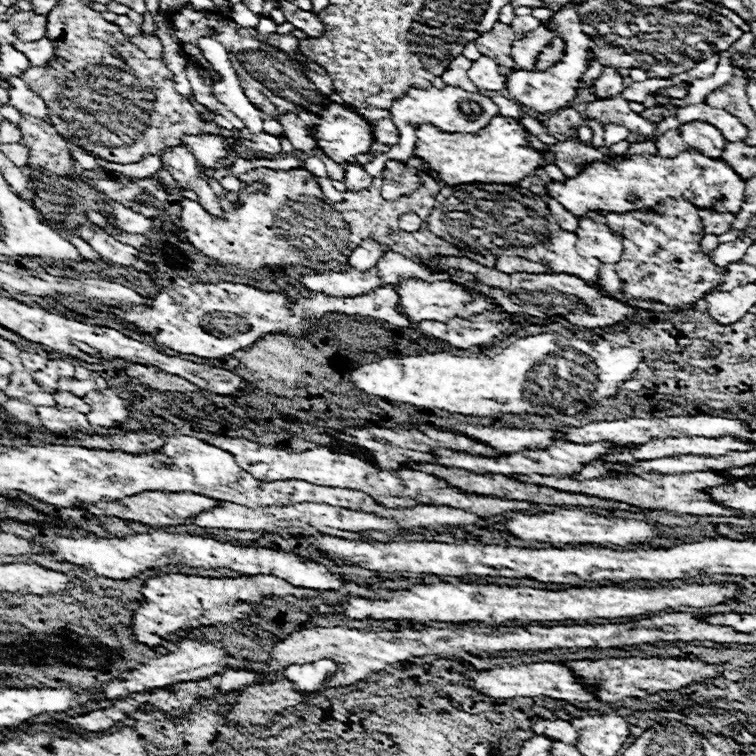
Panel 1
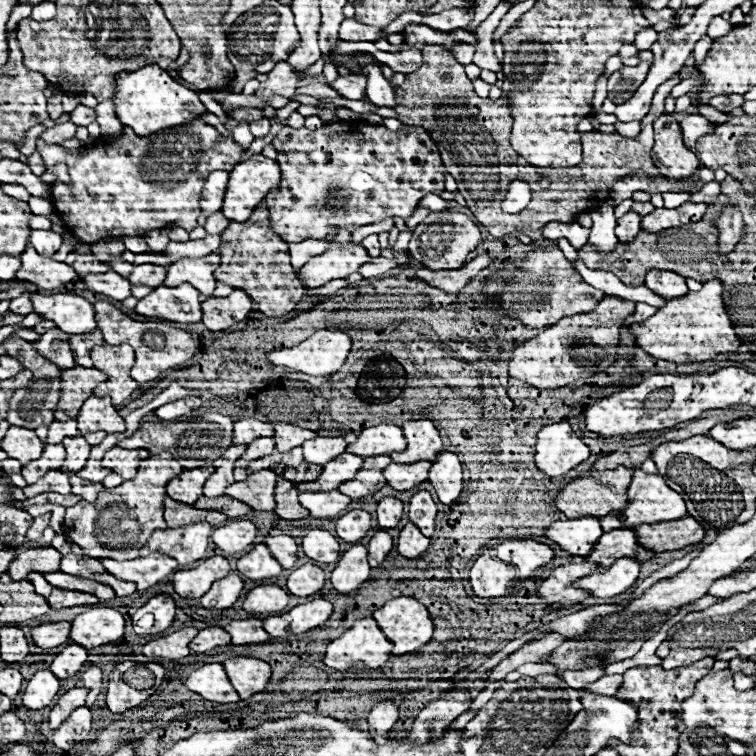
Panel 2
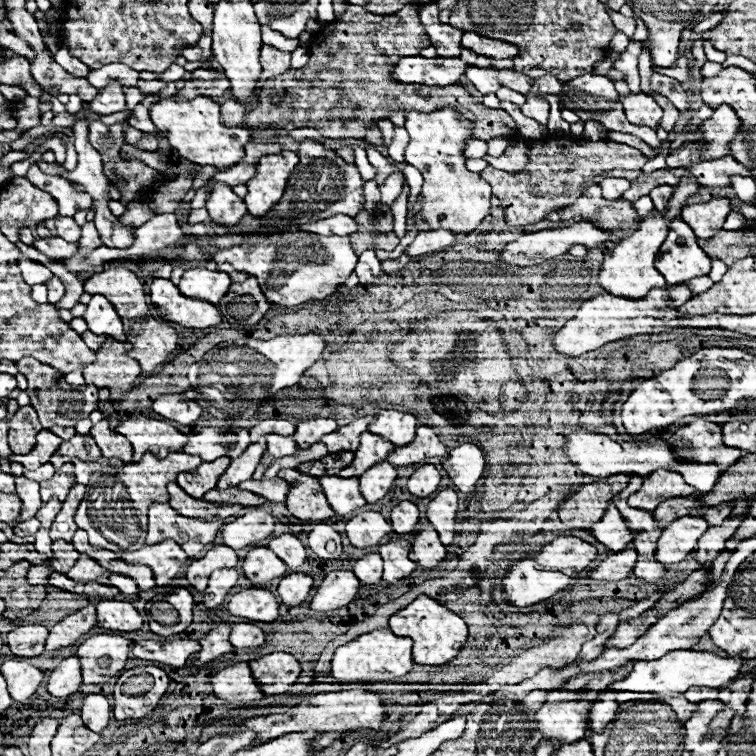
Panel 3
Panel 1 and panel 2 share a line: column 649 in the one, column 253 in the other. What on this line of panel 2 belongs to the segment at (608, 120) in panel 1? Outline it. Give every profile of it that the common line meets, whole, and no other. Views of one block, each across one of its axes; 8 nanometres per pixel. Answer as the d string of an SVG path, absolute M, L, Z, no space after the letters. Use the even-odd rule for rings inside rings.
M268 118L266 120L254 120L254 122L248 124L248 128L256 138L262 138L262 136L266 136L270 132L270 120Z

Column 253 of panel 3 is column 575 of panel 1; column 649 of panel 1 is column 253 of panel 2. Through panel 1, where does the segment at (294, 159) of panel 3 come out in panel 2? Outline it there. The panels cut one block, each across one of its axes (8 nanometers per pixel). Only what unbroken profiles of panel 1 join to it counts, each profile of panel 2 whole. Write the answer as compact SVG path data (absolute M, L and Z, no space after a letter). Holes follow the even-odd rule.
M256 154L250 160L236 164L230 172L222 214L236 222L248 220L266 194L278 190L278 184L280 168L276 160Z

